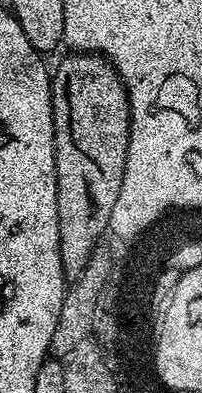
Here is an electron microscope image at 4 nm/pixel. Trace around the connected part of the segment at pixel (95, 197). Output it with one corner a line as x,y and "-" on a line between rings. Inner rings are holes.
72,52
57,64
56,70
51,75
52,80
52,119
54,120
54,132
56,133
56,195
58,196
58,252
62,256
62,268
64,277
75,280
82,276
90,256
97,249
104,238
110,224
110,212
114,212
114,200
118,200
118,191
122,188
122,176
126,172
126,152
128,151
128,133
130,132
130,120
132,109
128,103
128,93
124,87
124,81
118,76
118,72
107,58
100,54
85,54

